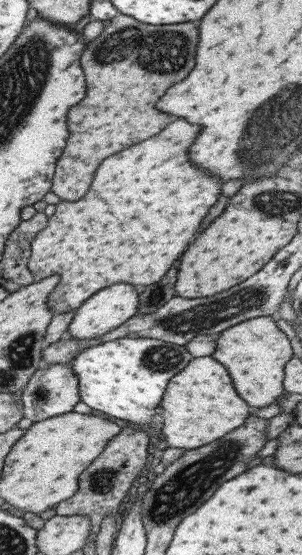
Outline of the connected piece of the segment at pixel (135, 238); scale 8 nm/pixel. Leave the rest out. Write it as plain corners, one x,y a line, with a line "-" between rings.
175,119
155,137
127,147
99,163
91,187
81,199
75,203
61,201
55,205
55,213
48,218
47,227
31,241
30,256
26,263
35,279
40,280
53,273
61,277
45,300
45,305
50,307
53,314
77,309
89,295
117,281
129,281
129,285
135,287
151,285
159,281
179,253
185,251
209,207
217,201
221,189
219,179
209,177
187,157
187,147
193,143
199,129
201,127
189,125
185,119

